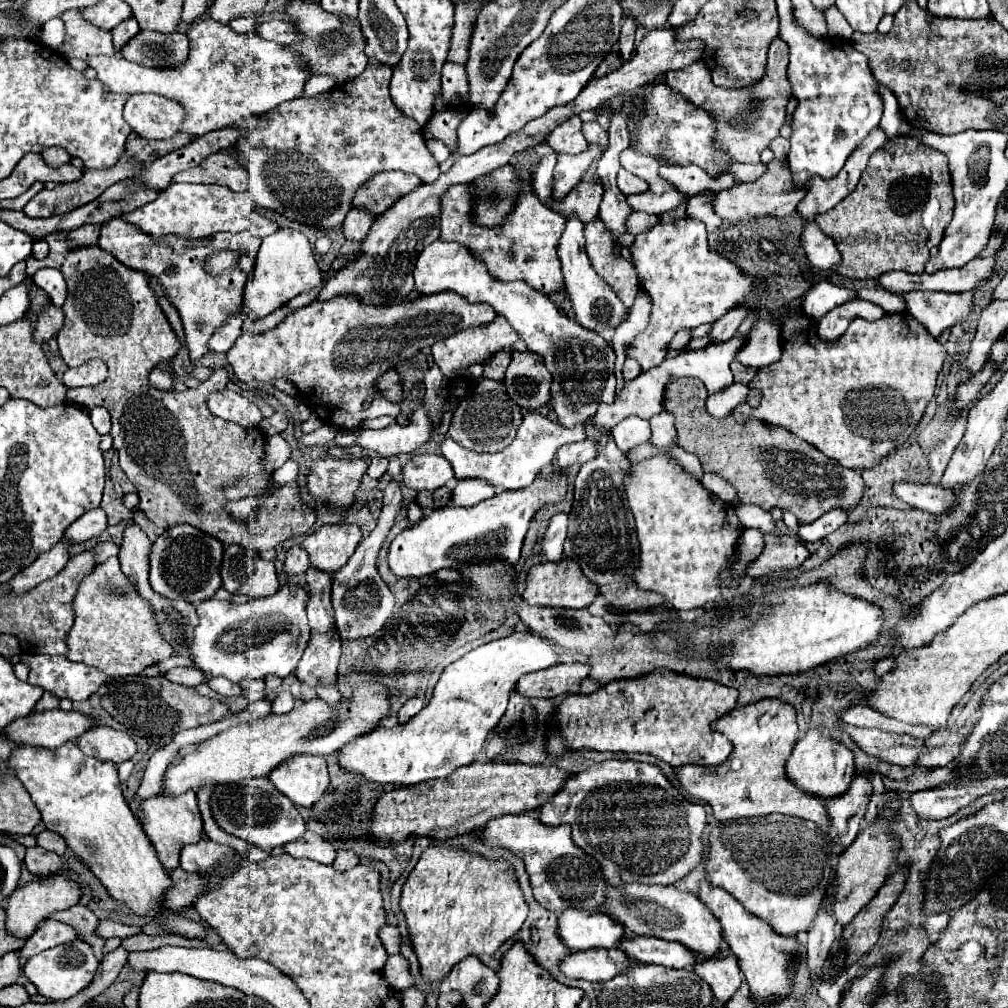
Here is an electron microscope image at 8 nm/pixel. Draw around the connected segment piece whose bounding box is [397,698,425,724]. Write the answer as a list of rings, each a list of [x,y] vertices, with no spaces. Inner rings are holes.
[[[411,698],[411,700],[407,700],[403,706],[401,706],[401,710],[399,710],[399,724],[405,724],[409,718],[413,718],[421,708],[425,706],[425,702],[421,702],[419,698]]]

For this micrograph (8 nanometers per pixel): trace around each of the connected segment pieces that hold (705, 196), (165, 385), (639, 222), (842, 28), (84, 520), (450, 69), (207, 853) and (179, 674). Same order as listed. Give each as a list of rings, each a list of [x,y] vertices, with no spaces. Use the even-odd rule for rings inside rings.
[[[703,190],[701,194],[697,194],[689,200],[689,208],[687,208],[687,214],[691,218],[699,218],[707,226],[709,234],[717,232],[721,226],[721,218],[717,216],[717,212],[711,206],[711,196],[715,196],[713,190]]]
[[[157,370],[151,372],[149,384],[153,388],[157,388],[157,390],[173,390],[173,378],[167,376],[167,374],[163,374],[163,372],[157,372]]]
[[[631,212],[625,220],[625,228],[629,234],[641,234],[653,224],[659,224],[659,218],[655,214],[643,214],[643,212]]]
[[[831,6],[829,12],[825,12],[825,18],[827,18],[827,28],[829,28],[831,38],[849,40],[853,36],[853,28],[849,26],[849,22],[843,18],[843,14],[835,6]]]
[[[97,508],[75,520],[75,524],[71,524],[65,530],[63,540],[69,544],[81,544],[85,540],[97,538],[101,532],[105,532],[105,528],[107,528],[107,516],[101,508]]]
[[[445,64],[443,74],[443,98],[449,106],[467,106],[467,76],[463,72],[463,66],[457,64]]]
[[[201,838],[197,844],[181,850],[181,868],[187,872],[211,872],[225,856],[233,856],[233,848]]]
[[[173,668],[164,676],[167,680],[183,686],[197,686],[203,682],[203,673],[195,668]]]

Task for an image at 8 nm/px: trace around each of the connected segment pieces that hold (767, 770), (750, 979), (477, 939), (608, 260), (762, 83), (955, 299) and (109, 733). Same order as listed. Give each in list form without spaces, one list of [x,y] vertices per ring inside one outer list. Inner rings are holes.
[[[759,700],[753,704],[743,704],[721,716],[711,724],[719,734],[725,734],[733,746],[729,758],[721,764],[725,772],[717,774],[713,768],[695,768],[679,766],[675,768],[679,784],[701,802],[707,802],[713,808],[713,814],[719,822],[731,818],[749,818],[749,816],[767,816],[773,812],[799,816],[827,828],[825,802],[815,800],[815,796],[803,796],[797,788],[787,784],[785,762],[791,754],[791,748],[797,742],[799,730],[795,724],[795,710],[777,700]]]
[[[701,880],[699,900],[719,920],[721,930],[723,930],[723,940],[727,942],[731,952],[737,956],[739,968],[747,978],[747,984],[753,992],[755,1002],[761,1006],[761,1002],[759,1002],[761,998],[785,996],[791,988],[791,970],[795,968],[793,962],[797,958],[783,948],[793,948],[799,942],[795,938],[789,938],[789,936],[785,936],[785,938],[775,936],[775,932],[771,932],[771,928],[767,928],[767,924],[763,924],[761,920],[755,920],[753,916],[747,916],[747,910],[735,898],[727,896],[727,892],[723,892],[721,888],[711,888],[711,884],[707,884],[707,880]]]
[[[431,846],[423,852],[419,862],[411,870],[407,882],[403,884],[399,906],[405,914],[409,942],[417,954],[419,970],[425,982],[441,982],[451,972],[451,968],[467,956],[493,956],[501,948],[501,944],[511,940],[521,930],[527,918],[527,904],[523,892],[507,862],[485,860],[477,854],[445,846]]]
[[[601,218],[585,224],[585,250],[595,272],[609,284],[609,288],[613,288],[617,298],[625,304],[627,320],[639,292],[635,268],[631,268],[629,260],[615,254],[615,240],[611,238],[611,232]]]
[[[779,36],[769,46],[769,62],[761,80],[757,80],[749,88],[719,88],[711,84],[711,76],[707,68],[699,64],[699,60],[681,70],[667,72],[667,86],[677,90],[683,98],[687,98],[697,108],[703,108],[717,120],[715,130],[715,148],[723,150],[729,156],[729,162],[757,164],[759,154],[769,146],[773,138],[779,136],[779,130],[785,122],[787,102],[791,98],[791,84],[787,80],[787,64],[789,64],[789,46]]]
[[[907,292],[899,294],[905,300],[905,310],[919,320],[933,338],[963,322],[971,312],[971,292]]]
[[[103,724],[89,728],[85,734],[81,734],[75,740],[75,744],[87,756],[93,756],[99,760],[109,760],[115,764],[129,760],[137,752],[137,746],[129,734],[125,734],[121,730],[113,730],[111,726],[103,726]]]

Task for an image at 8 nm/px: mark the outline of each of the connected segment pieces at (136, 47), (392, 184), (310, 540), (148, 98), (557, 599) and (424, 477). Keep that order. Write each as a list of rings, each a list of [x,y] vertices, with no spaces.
[[[151,30],[137,32],[127,46],[121,48],[121,58],[139,62],[141,66],[179,66],[189,52],[189,40],[181,32],[159,34]]]
[[[383,172],[383,176],[375,176],[371,184],[363,184],[363,188],[359,188],[359,196],[355,196],[355,208],[367,210],[373,216],[381,216],[419,184],[421,180],[413,174]]]
[[[325,524],[309,534],[301,548],[309,554],[311,568],[335,574],[353,556],[361,542],[361,530],[355,524]]]
[[[155,94],[131,96],[125,104],[123,116],[131,130],[147,140],[171,138],[179,132],[179,124],[183,122],[183,110],[179,104]]]
[[[561,560],[559,564],[547,564],[541,562],[533,568],[529,568],[525,590],[521,592],[521,598],[531,606],[551,606],[551,608],[587,608],[595,600],[595,584],[589,580],[583,580],[579,566],[571,564],[571,560]]]
[[[439,454],[413,456],[403,468],[403,484],[415,492],[437,490],[453,480],[451,466]]]

